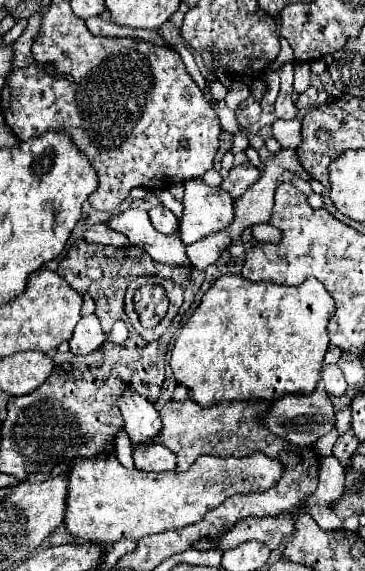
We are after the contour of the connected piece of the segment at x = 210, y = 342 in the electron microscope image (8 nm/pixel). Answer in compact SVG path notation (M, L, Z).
M221 275L203 295L191 319L181 327L171 351L171 369L177 383L183 383L189 397L203 407L211 407L219 401L275 401L291 393L309 395L319 381L321 361L329 349L327 325L333 313L333 297L313 277L307 277L301 285L287 287L271 281L253 283L241 275Z

